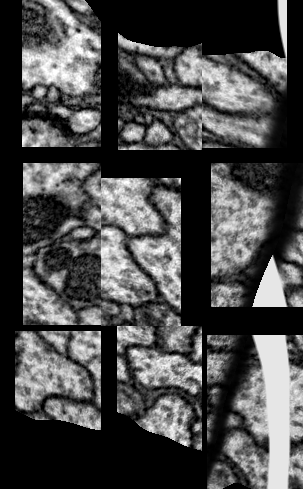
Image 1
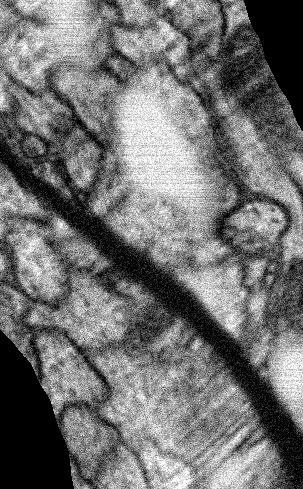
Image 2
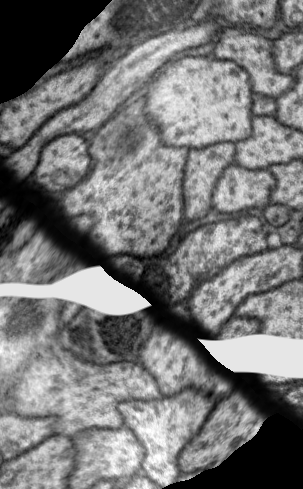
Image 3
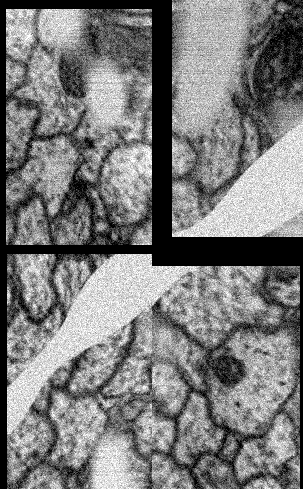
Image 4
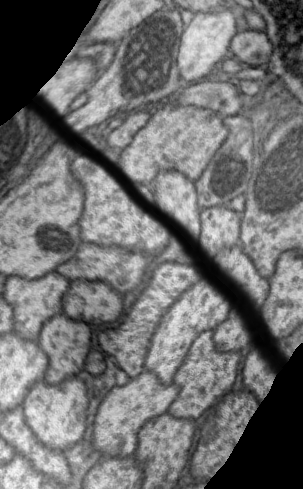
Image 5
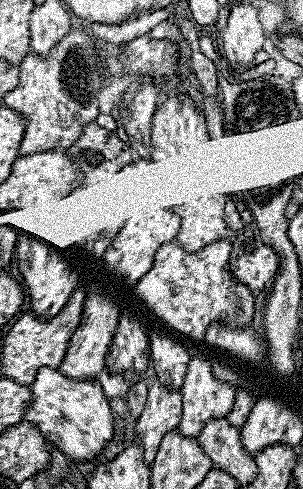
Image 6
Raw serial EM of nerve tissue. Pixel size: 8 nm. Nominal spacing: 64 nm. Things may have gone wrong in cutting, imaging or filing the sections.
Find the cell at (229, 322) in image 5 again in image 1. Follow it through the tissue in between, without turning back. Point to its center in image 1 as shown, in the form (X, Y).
(153, 367)

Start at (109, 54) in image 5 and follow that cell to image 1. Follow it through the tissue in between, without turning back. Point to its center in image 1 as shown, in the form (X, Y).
(153, 70)

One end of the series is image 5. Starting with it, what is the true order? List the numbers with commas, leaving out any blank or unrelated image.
5, 4, 6, 2, 3, 1

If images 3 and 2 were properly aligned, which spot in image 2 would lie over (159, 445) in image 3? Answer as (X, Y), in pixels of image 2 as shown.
(58, 383)

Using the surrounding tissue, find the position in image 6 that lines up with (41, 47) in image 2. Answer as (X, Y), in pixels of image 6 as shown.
(183, 474)

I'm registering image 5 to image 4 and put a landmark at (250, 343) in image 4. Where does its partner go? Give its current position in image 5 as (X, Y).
(62, 208)

